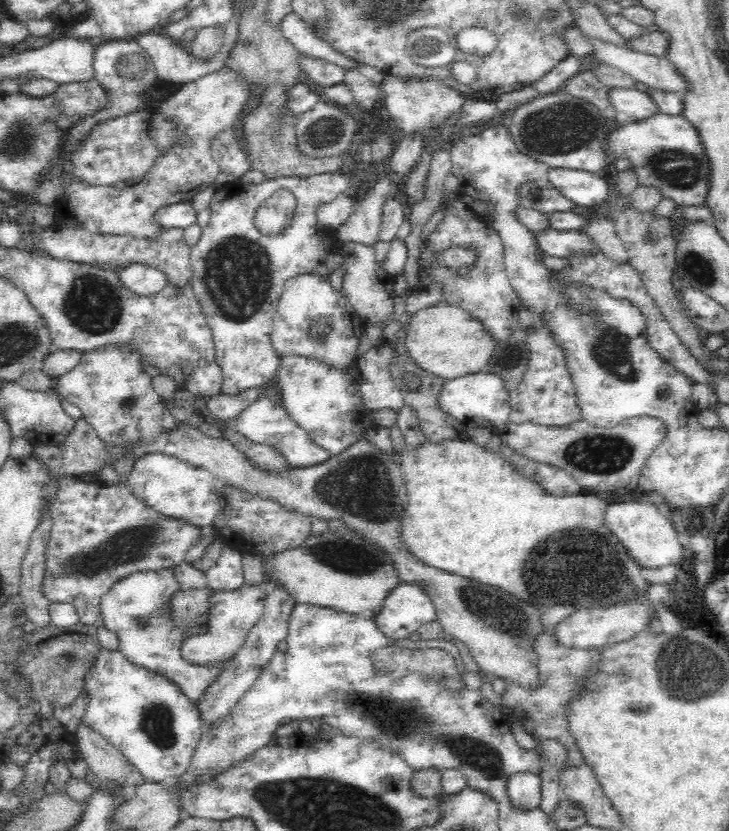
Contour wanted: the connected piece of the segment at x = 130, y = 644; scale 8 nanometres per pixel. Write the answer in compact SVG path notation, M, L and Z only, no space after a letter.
M171 568L168 569L148 569L142 572L130 573L128 576L123 576L120 580L114 582L109 588L109 591L102 597L101 620L106 625L108 630L115 632L119 638L119 649L124 653L126 659L134 664L150 669L151 672L156 672L170 678L178 687L189 696L196 704L200 705L207 694L207 689L213 686L217 678L222 675L225 665L230 662L228 659L210 664L196 664L184 660L182 656L182 642L189 639L190 636L200 636L209 632L208 623L181 623L178 619L174 619L172 600L174 594L180 590L180 581L174 576Z

